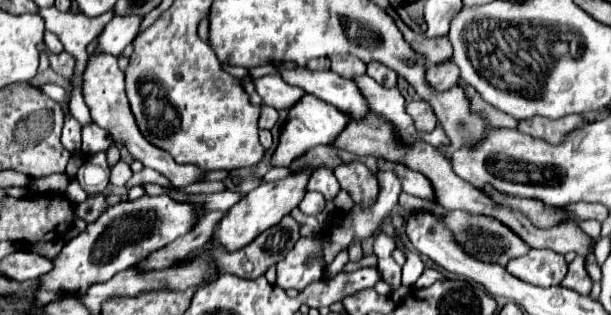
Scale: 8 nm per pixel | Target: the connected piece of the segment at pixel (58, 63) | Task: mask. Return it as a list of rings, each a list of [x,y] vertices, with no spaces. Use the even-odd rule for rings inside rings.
[[[61,51],[61,53],[53,53],[49,57],[51,69],[59,75],[63,75],[67,81],[73,81],[75,77],[75,57],[69,55],[67,51]]]

